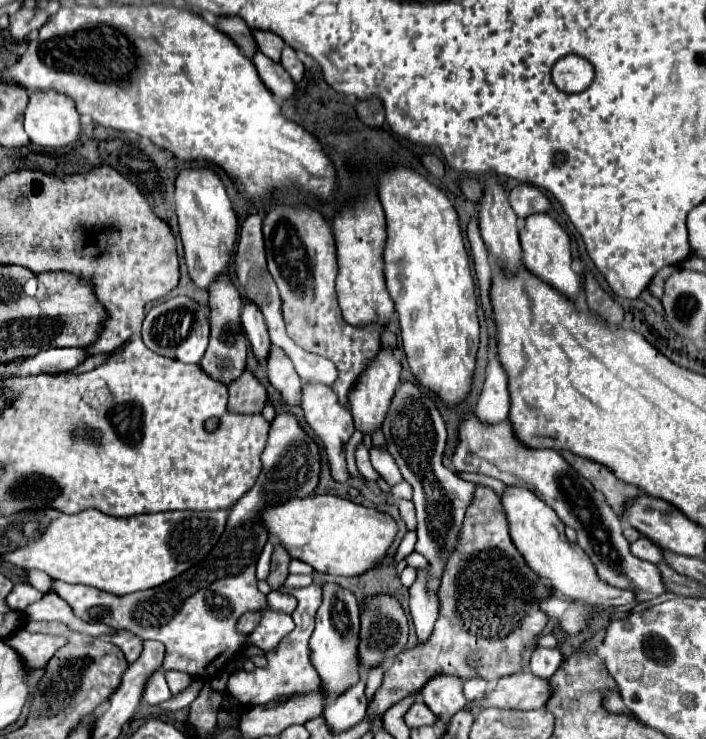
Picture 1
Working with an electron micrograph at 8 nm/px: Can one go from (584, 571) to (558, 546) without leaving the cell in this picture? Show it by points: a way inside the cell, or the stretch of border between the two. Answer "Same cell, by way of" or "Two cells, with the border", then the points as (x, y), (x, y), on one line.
Same cell, by way of (568, 560)

